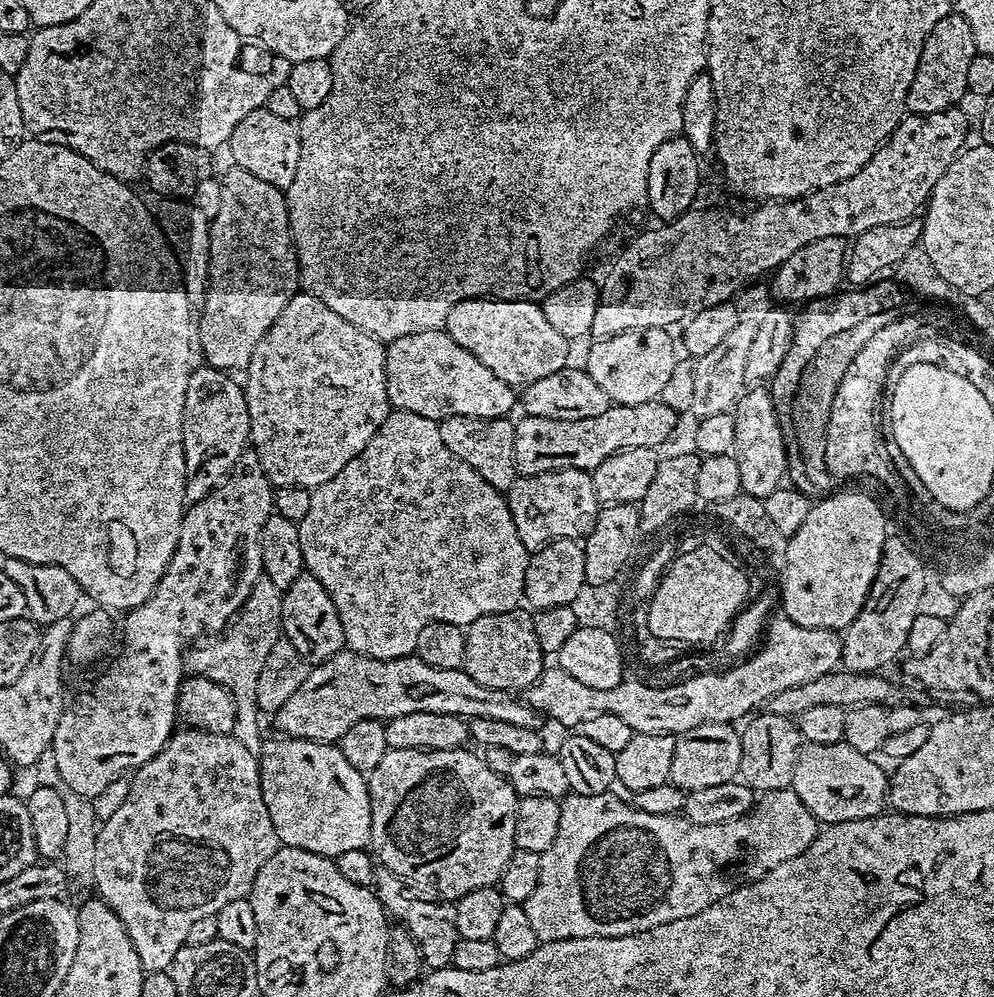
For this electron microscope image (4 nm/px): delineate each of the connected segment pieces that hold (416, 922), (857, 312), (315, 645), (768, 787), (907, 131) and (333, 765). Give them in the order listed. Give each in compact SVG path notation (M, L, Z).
M377 867L375 891L380 894L392 892L392 912L404 916L418 932L418 938L422 940L424 962L432 970L452 970L456 968L458 950L466 941L458 930L458 914L456 905L451 900L437 898L432 894L425 894L409 885L407 880L394 874L389 868Z
M881 278L874 284L857 287L852 292L844 292L845 290L837 291L831 296L822 296L818 300L807 301L803 305L804 308L795 317L793 326L793 342L790 343L790 358L804 358L804 362L814 354L814 348L818 348L826 336L836 334L844 334L854 330L856 326L864 324L866 320L874 318L874 316L882 316L882 314L894 314L895 320L902 315L905 315L906 309L909 307L906 295L906 288L902 284L896 282L892 278Z
M305 570L298 578L298 582L290 582L290 586L283 589L281 600L280 631L283 639L288 640L290 646L294 646L294 650L298 650L298 654L302 654L302 658L308 661L309 665L321 664L330 658L334 658L334 654L345 651L342 618L338 618L338 606L334 606L334 598L330 598L330 594L326 594L326 586L322 586L322 582L318 582L318 578L314 578L314 574L310 574Z
M765 711L763 714L753 715L744 726L740 732L742 762L739 779L749 784L758 794L781 792L784 788L791 788L794 766L798 762L802 747L795 719Z
M958 106L939 111L938 114L905 115L890 138L880 145L866 164L868 196L872 196L872 216L876 216L876 220L872 220L872 228L903 224L913 219L925 207L946 170L963 151L967 134L968 118Z
M279 739L267 745L260 760L260 785L266 810L270 810L270 822L274 822L281 845L329 858L346 854L346 850L368 848L372 839L372 823L367 779L354 770L346 758L342 758L339 747L313 740Z

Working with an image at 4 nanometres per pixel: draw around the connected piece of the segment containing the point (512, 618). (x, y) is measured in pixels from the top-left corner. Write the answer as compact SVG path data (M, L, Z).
M523 607L511 608L509 612L486 614L474 623L467 625L466 658L464 671L482 686L494 686L494 690L506 690L519 693L526 690L538 678L546 667L546 653L538 642L538 634L534 634L533 613L523 612Z

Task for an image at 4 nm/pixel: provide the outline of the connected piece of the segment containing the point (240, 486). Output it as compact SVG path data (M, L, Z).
M245 451L244 457L240 459L240 463L236 465L236 469L226 477L225 480L218 485L213 492L206 494L206 498L199 500L197 504L188 504L184 517L182 518L182 530L178 538L178 546L174 550L174 554L170 558L170 562L164 571L164 577L158 582L158 586L154 590L154 594L150 594L150 598L146 598L146 602L142 602L142 606L137 608L129 608L123 613L124 620L124 653L89 686L88 692L80 692L76 697L67 701L62 718L58 722L58 730L54 730L54 738L52 739L52 747L50 749L50 760L56 763L56 772L60 775L60 784L65 788L74 790L74 794L95 798L98 794L102 794L102 790L106 790L106 786L110 786L110 782L114 782L114 778L119 776L127 776L133 770L141 768L146 762L150 762L150 758L154 758L154 754L158 754L165 746L166 742L178 724L176 715L176 703L178 702L178 694L180 693L180 685L186 679L186 669L183 664L183 656L185 649L193 642L199 641L199 636L204 636L207 632L216 632L212 634L223 633L226 628L237 617L237 613L250 598L251 591L260 579L264 567L262 566L262 526L266 526L266 522L274 514L274 489L271 482L268 480L268 475L262 470L260 460L255 452Z

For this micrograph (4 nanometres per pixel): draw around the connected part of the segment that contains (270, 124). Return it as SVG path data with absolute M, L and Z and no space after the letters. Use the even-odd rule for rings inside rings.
M265 106L254 110L254 114L246 114L246 118L234 126L226 152L232 155L231 163L235 167L254 174L254 178L262 178L262 182L270 182L270 186L286 190L290 182L294 182L294 174L298 174L298 158L302 158L300 129L293 121L270 114Z

